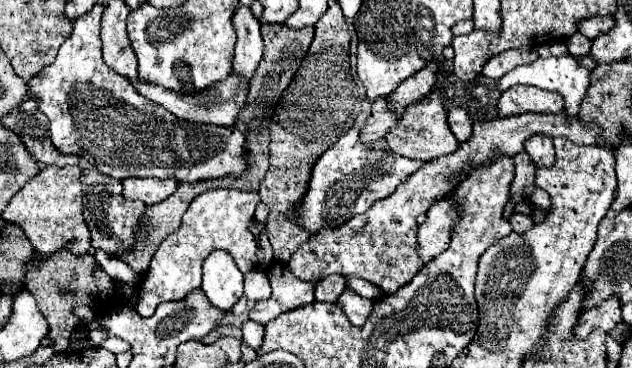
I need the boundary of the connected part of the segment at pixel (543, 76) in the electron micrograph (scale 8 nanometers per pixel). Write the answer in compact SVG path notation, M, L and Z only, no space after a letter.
M564 55L564 57L548 57L548 59L542 59L538 57L536 61L524 65L524 67L516 67L512 71L508 71L499 80L500 90L503 92L514 85L534 85L534 87L540 87L540 89L548 89L548 91L558 91L562 97L564 97L564 109L572 115L578 113L578 107L580 107L580 99L584 97L586 89L588 89L588 77L590 77L590 71L582 65L576 65L576 61L570 57L570 55Z

